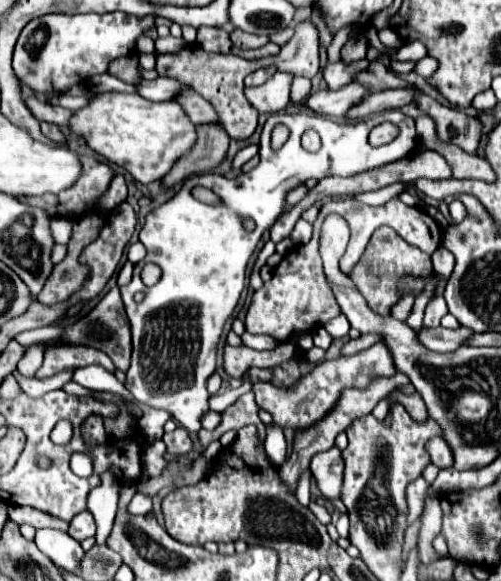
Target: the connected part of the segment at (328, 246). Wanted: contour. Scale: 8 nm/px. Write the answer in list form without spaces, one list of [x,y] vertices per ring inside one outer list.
[[[329,214],[323,222],[321,228],[321,238],[319,238],[319,252],[323,258],[323,268],[325,268],[325,276],[331,284],[337,286],[353,286],[353,282],[349,280],[349,276],[345,276],[339,270],[339,258],[343,256],[347,242],[349,242],[349,224],[343,216],[339,214]]]

